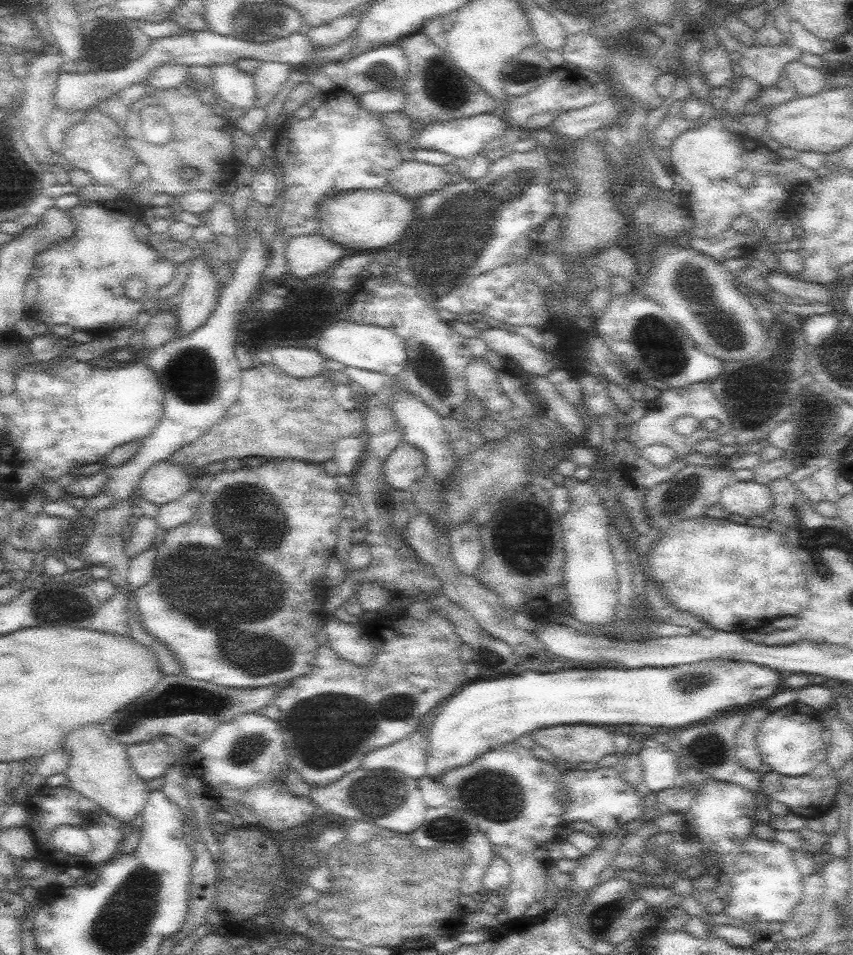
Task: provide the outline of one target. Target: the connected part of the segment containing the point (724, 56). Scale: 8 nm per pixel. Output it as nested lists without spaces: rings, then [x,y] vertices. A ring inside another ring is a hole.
[[[722,44],[703,53],[701,69],[711,88],[727,85],[728,80],[734,77],[732,62],[730,53],[726,52],[726,48]]]

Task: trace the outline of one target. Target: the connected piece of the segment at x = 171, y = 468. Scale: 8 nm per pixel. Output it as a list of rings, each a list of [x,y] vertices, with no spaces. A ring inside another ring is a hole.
[[[166,459],[154,464],[144,474],[135,497],[144,498],[160,507],[196,488],[196,478],[188,474],[186,467]]]

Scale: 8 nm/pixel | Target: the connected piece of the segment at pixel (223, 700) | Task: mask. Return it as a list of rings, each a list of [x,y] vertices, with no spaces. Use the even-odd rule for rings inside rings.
[[[163,674],[158,685],[127,708],[121,708],[106,719],[102,728],[110,737],[126,746],[148,742],[162,734],[177,736],[191,749],[208,740],[216,728],[239,716],[264,710],[275,702],[277,692],[287,686],[285,682],[264,688],[226,688],[214,681],[196,680],[183,674]]]

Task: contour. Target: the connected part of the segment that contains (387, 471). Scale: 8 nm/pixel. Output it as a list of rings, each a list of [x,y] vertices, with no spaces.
[[[398,445],[384,463],[384,476],[396,490],[409,494],[412,484],[419,483],[427,473],[424,451],[414,445]]]

